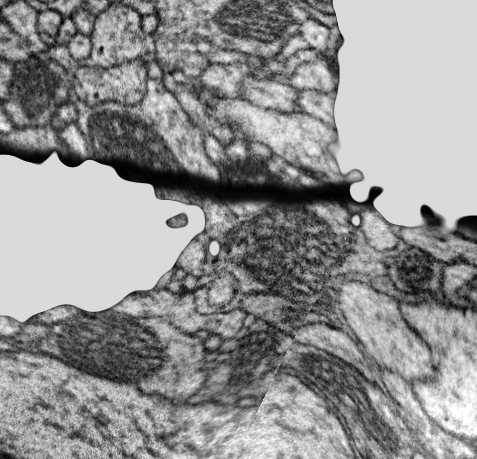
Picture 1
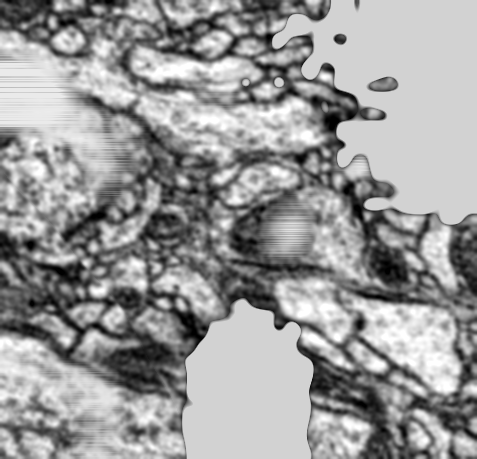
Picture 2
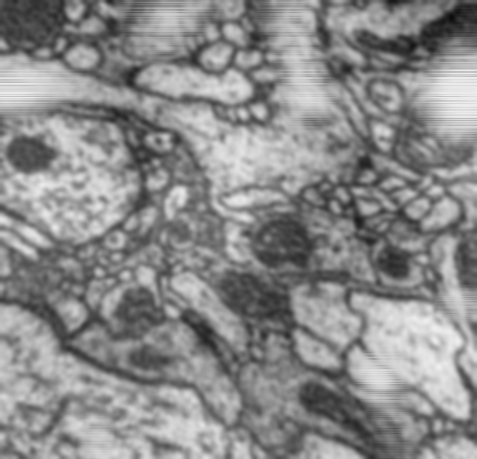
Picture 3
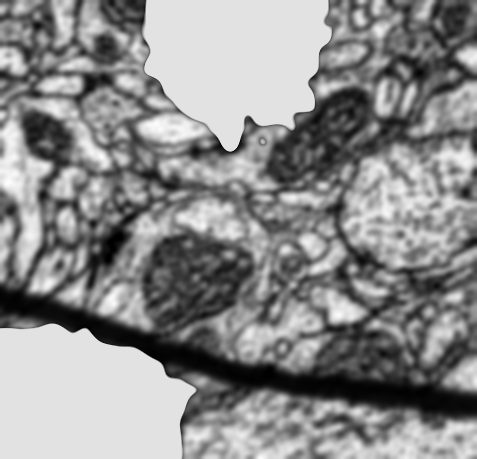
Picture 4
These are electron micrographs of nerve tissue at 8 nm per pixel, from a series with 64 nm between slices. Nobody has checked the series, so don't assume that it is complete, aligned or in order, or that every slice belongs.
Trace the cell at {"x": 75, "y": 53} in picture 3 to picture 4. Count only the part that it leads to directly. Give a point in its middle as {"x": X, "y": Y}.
{"x": 386, "y": 99}

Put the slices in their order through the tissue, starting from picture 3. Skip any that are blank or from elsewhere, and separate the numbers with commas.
3, 2, 4, 1

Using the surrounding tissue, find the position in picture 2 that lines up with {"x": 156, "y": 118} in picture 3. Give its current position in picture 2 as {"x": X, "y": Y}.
{"x": 132, "y": 101}

